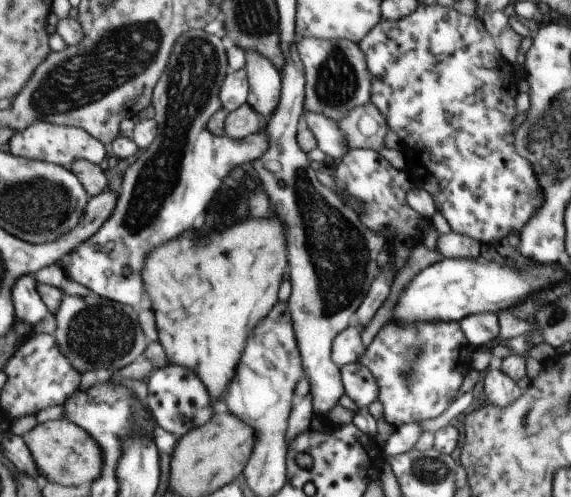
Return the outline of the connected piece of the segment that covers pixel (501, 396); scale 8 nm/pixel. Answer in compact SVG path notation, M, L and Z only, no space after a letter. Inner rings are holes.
M489 366L484 371L486 374L484 374L482 390L485 404L508 406L516 396L520 396L521 389L504 372Z

